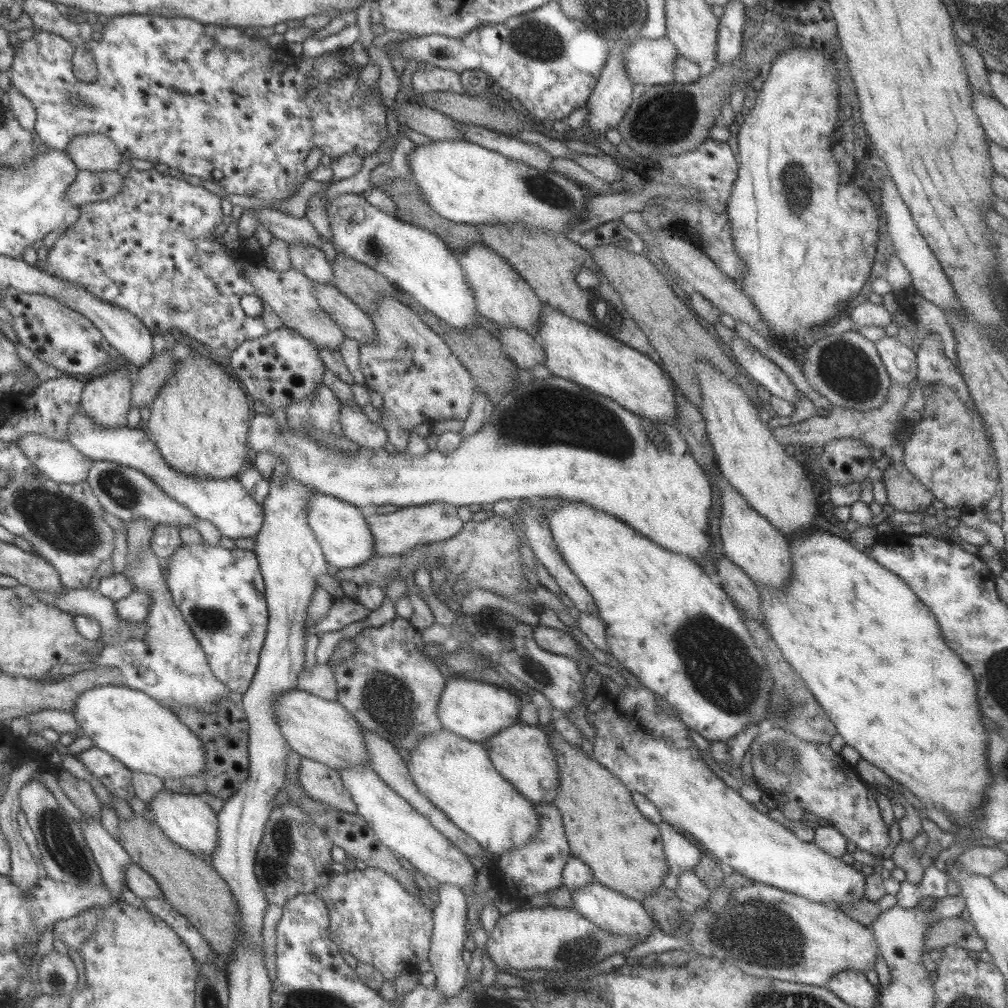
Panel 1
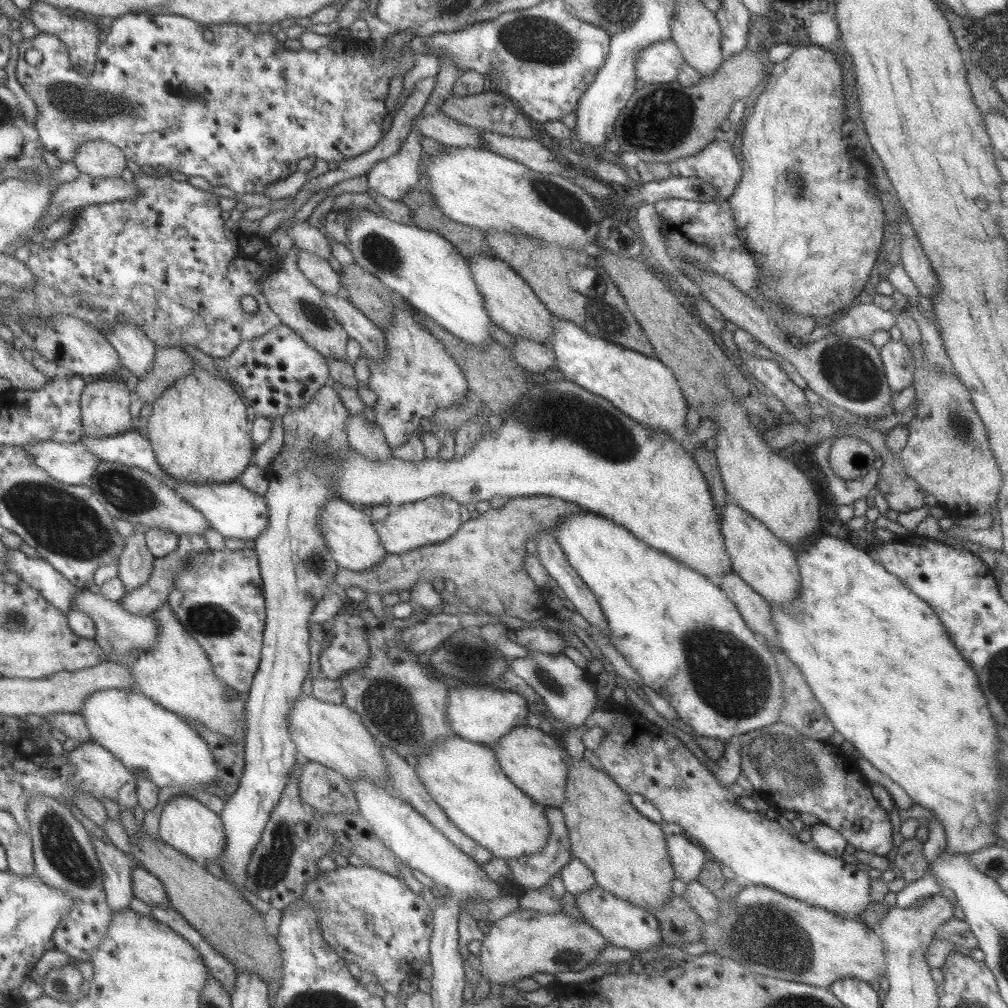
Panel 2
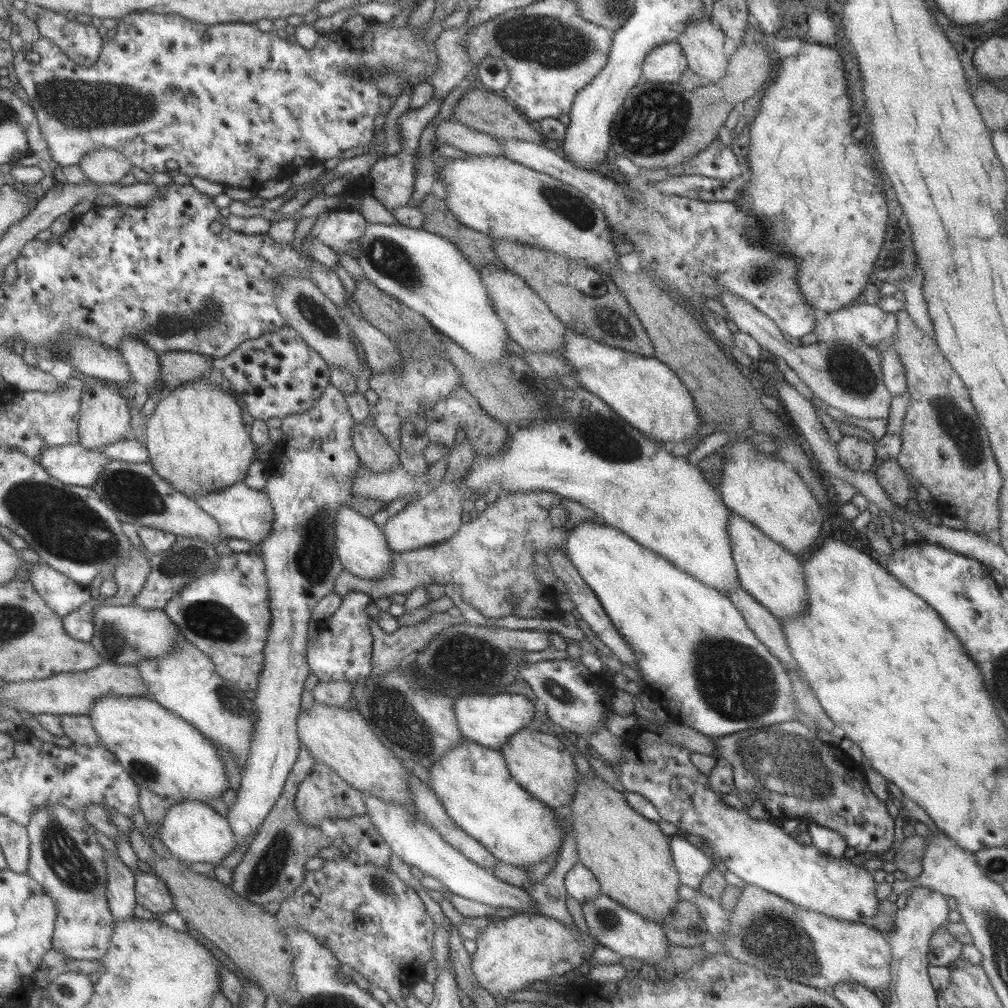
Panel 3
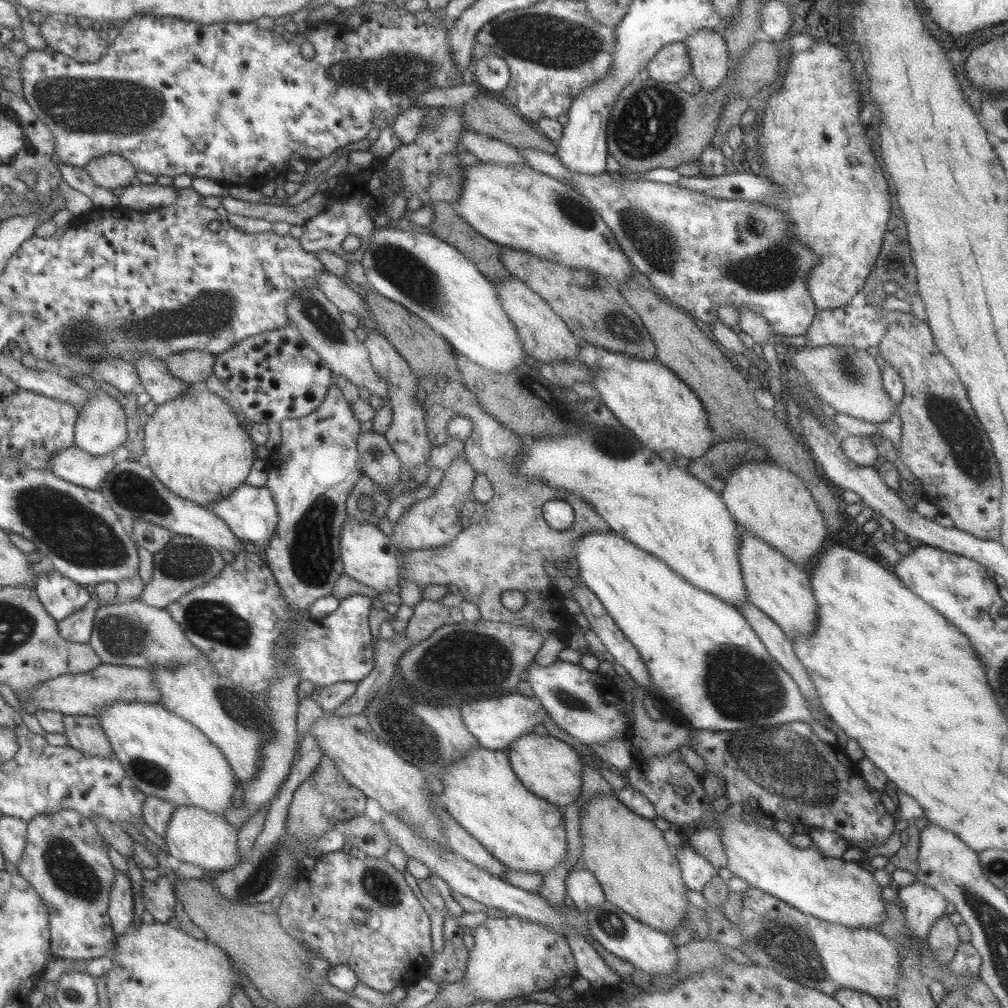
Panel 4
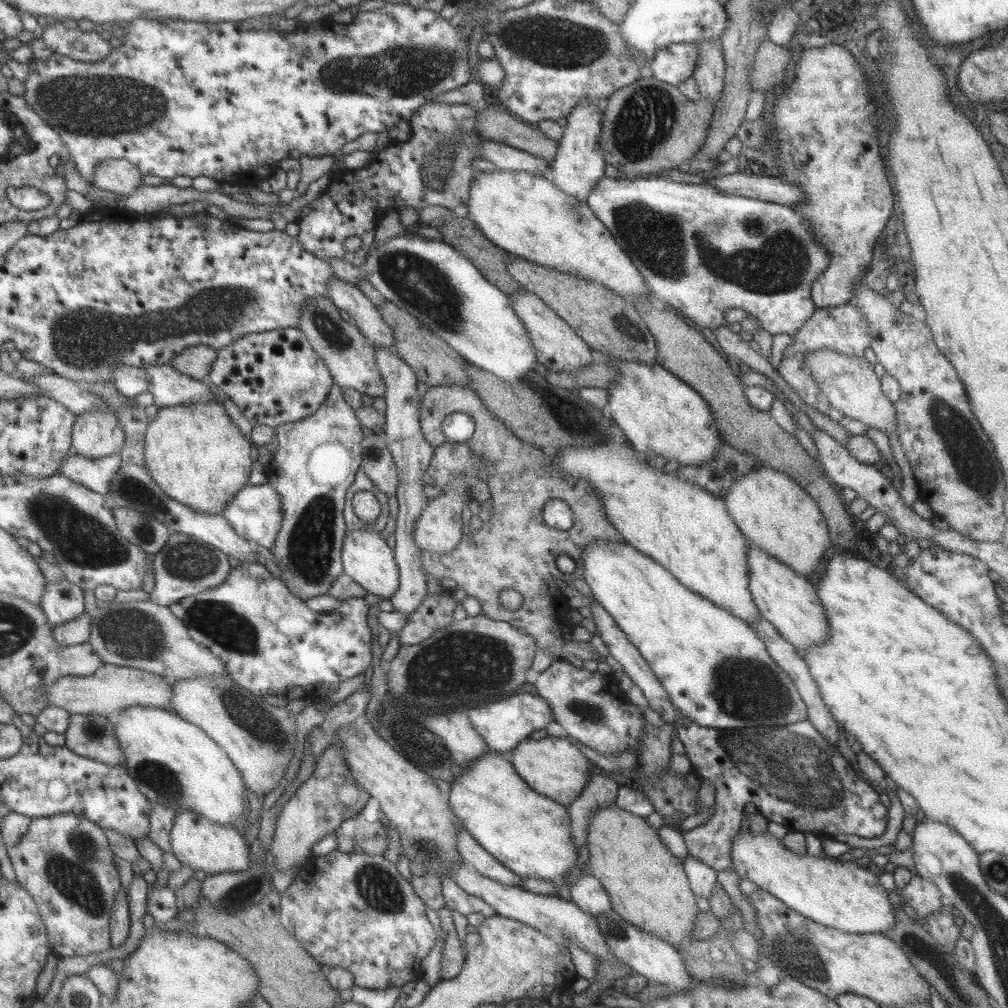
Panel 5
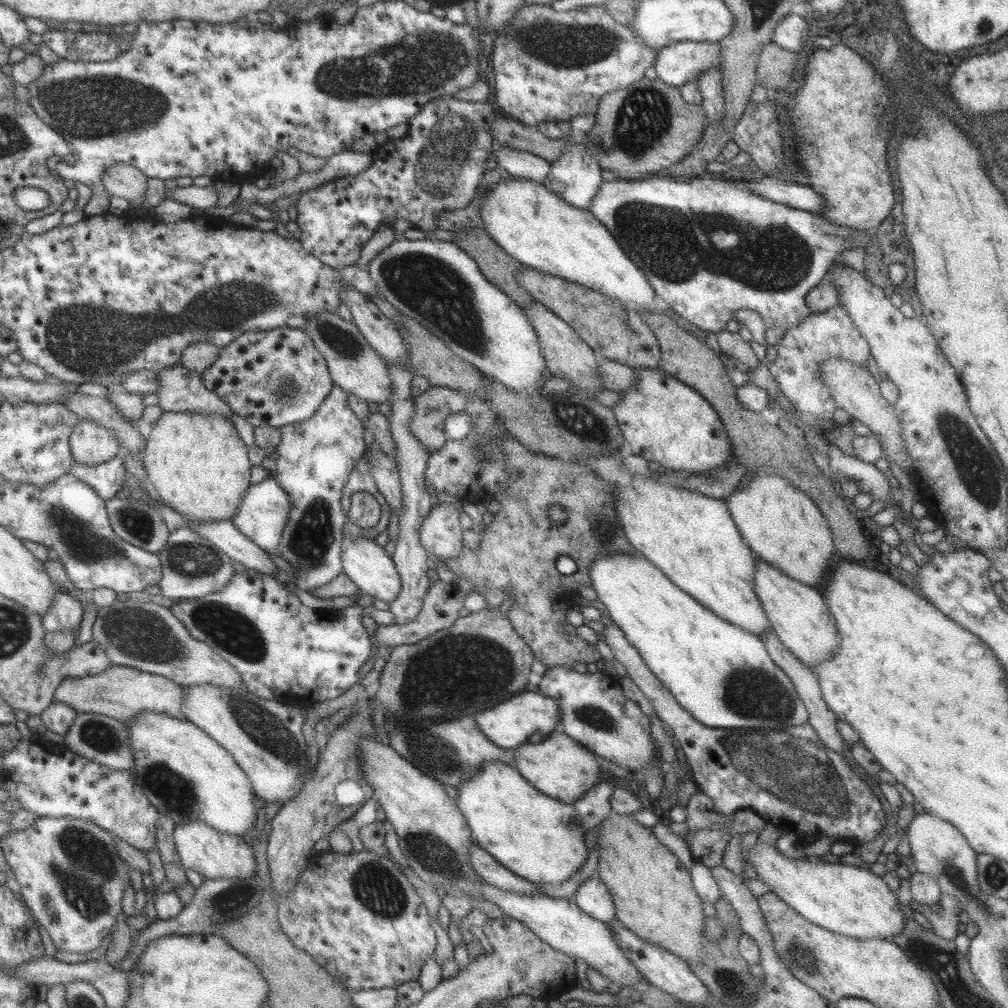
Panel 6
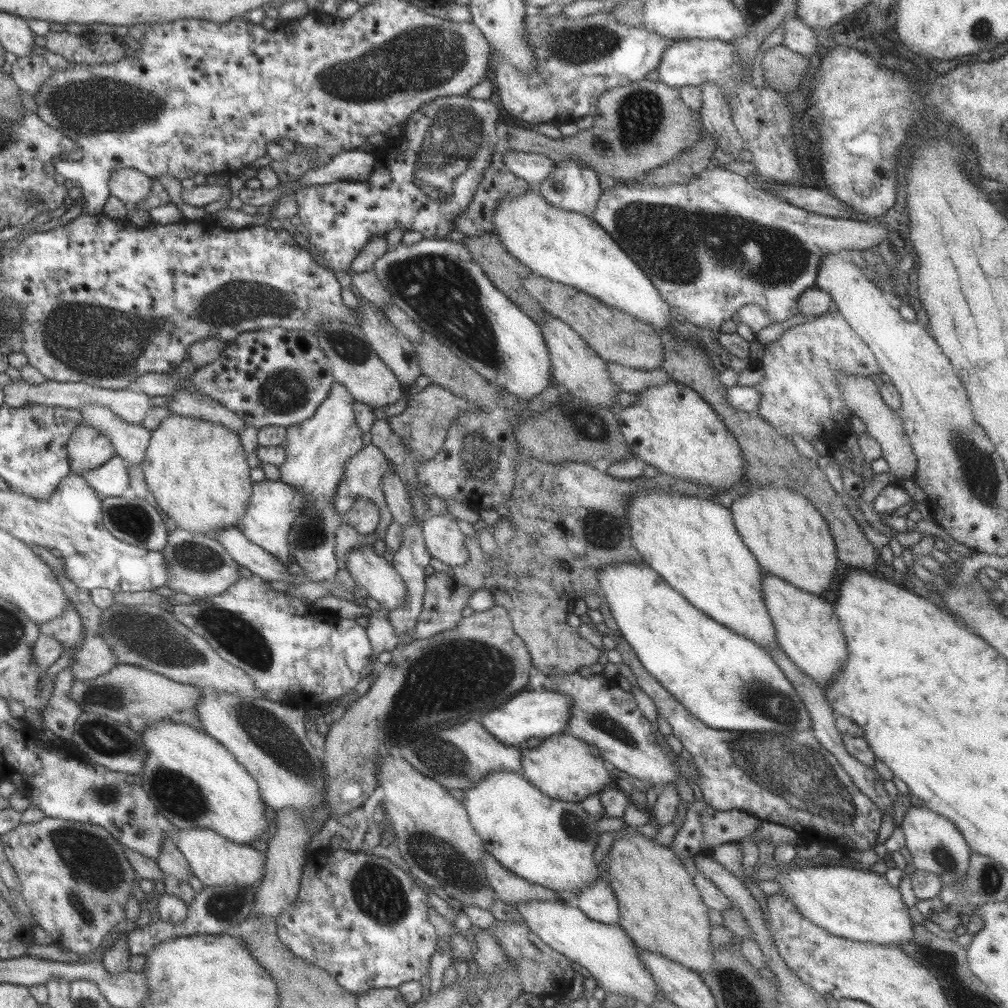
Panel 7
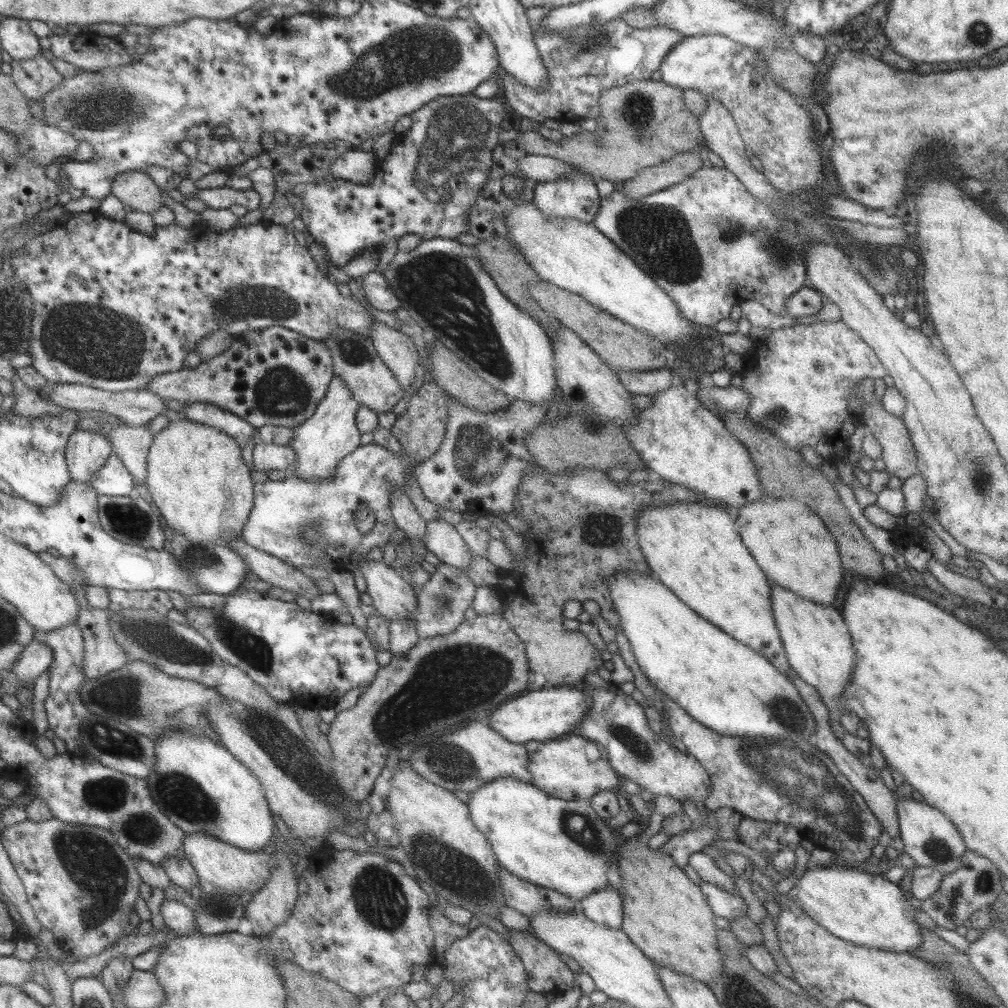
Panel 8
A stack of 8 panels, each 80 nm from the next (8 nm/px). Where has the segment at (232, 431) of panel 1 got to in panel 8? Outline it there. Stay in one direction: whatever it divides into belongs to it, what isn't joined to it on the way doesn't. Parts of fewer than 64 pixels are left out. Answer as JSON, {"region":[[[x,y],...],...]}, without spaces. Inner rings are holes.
{"region":[[[187,418],[169,424],[152,438],[146,456],[149,500],[160,513],[168,533],[179,533],[195,544],[221,544],[240,536],[254,499],[251,468],[241,459],[241,448],[226,434]]]}

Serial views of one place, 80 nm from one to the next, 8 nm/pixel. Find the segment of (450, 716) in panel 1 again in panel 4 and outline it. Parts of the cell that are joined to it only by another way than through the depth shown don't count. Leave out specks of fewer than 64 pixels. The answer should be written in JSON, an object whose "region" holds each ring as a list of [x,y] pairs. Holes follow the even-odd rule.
{"region":[[[509,693],[499,698],[485,698],[479,702],[461,706],[463,727],[476,739],[477,744],[488,750],[506,752],[511,743],[523,735],[532,733],[540,723],[537,706],[530,697],[520,693]]]}

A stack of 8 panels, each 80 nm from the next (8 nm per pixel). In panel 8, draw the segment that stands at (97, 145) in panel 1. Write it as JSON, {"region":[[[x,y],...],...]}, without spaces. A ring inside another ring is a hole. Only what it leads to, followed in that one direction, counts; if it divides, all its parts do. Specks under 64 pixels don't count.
{"region":[[[140,170],[122,172],[110,184],[110,193],[124,206],[150,215],[164,205],[161,202],[162,191]]]}

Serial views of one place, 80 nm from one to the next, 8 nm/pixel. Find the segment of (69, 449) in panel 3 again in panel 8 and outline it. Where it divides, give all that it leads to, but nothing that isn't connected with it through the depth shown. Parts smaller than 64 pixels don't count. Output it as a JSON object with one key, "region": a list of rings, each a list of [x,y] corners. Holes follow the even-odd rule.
{"region":[[[112,452],[89,484],[96,490],[97,495],[118,497],[130,496],[135,482],[120,458]]]}

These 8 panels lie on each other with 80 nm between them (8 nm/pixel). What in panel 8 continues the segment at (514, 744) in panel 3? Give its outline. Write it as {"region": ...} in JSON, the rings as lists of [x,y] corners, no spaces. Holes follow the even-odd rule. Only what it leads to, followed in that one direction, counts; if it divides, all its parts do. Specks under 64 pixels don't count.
{"region":[[[571,733],[539,744],[537,750],[529,753],[529,759],[527,759],[527,770],[530,774],[529,784],[539,788],[548,796],[563,801],[587,800],[599,792],[614,790],[617,782],[620,782],[620,778],[609,766],[603,746],[595,743],[599,758],[589,760],[585,756],[587,743],[585,738]]]}

